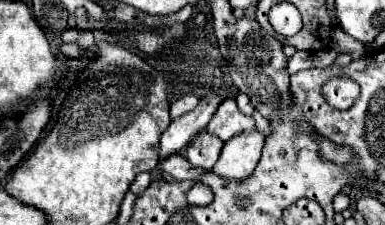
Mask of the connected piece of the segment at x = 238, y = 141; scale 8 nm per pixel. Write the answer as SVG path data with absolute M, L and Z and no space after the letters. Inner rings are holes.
M245 132L243 136L235 136L223 144L221 156L213 166L213 174L225 180L245 180L253 174L261 148L265 144L265 136L261 132Z

